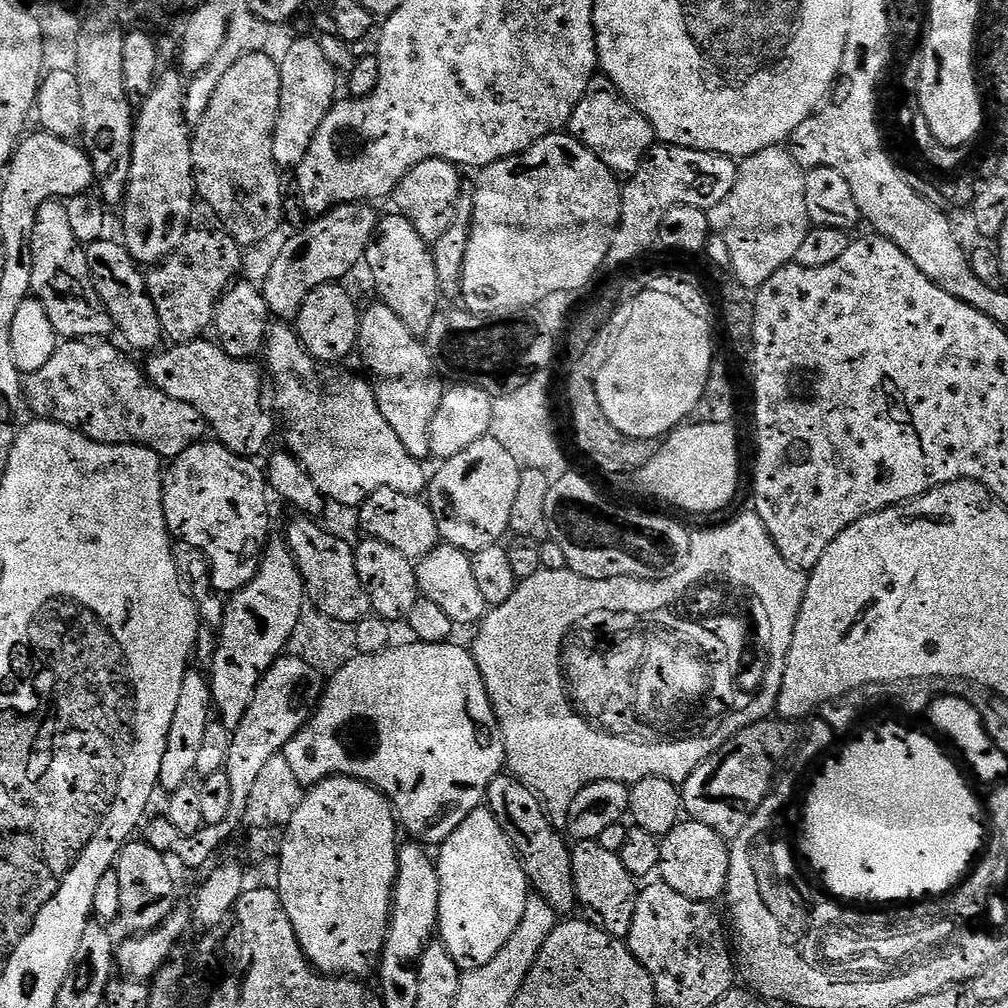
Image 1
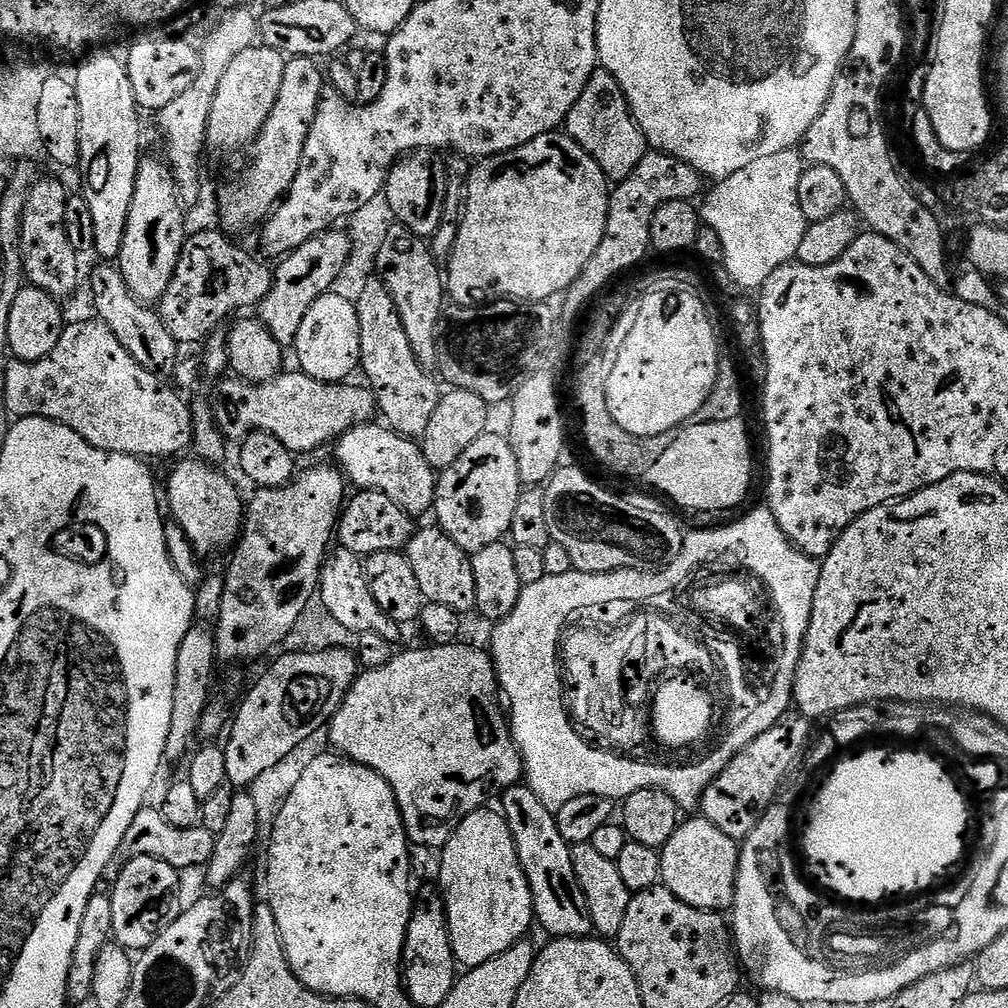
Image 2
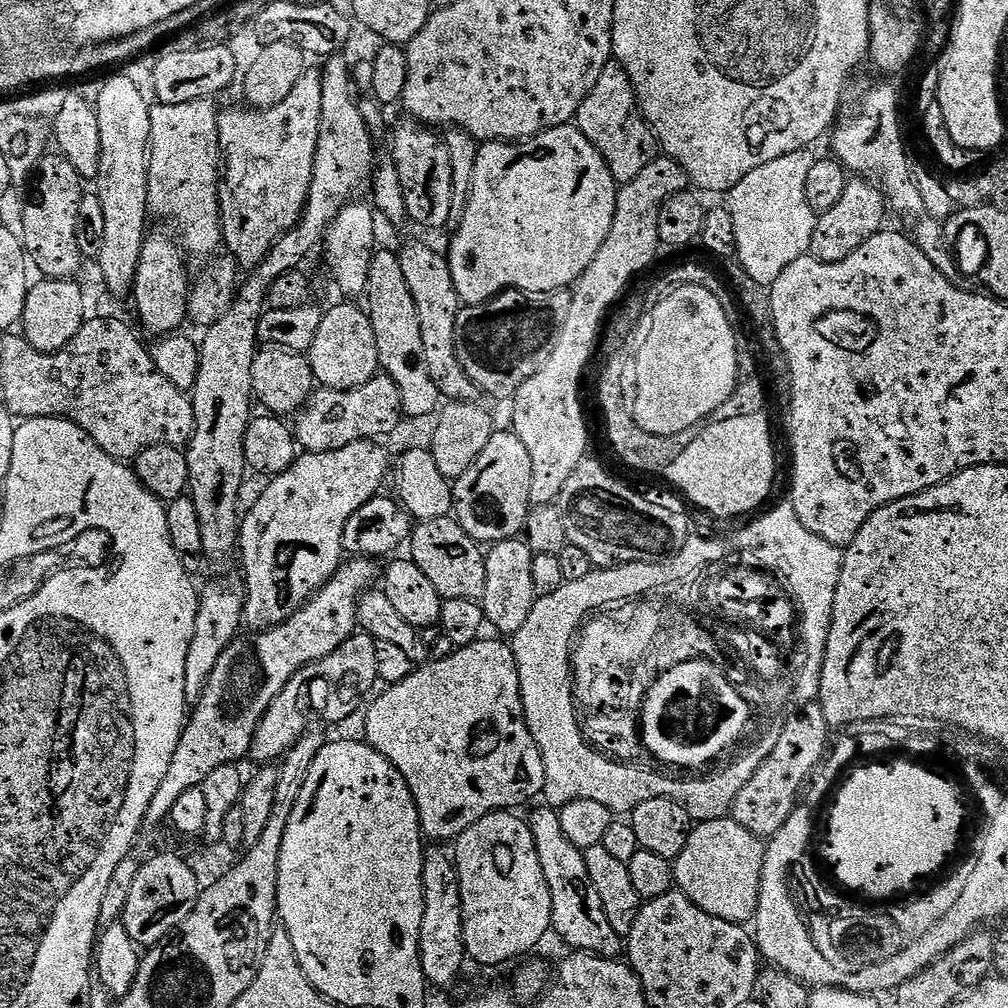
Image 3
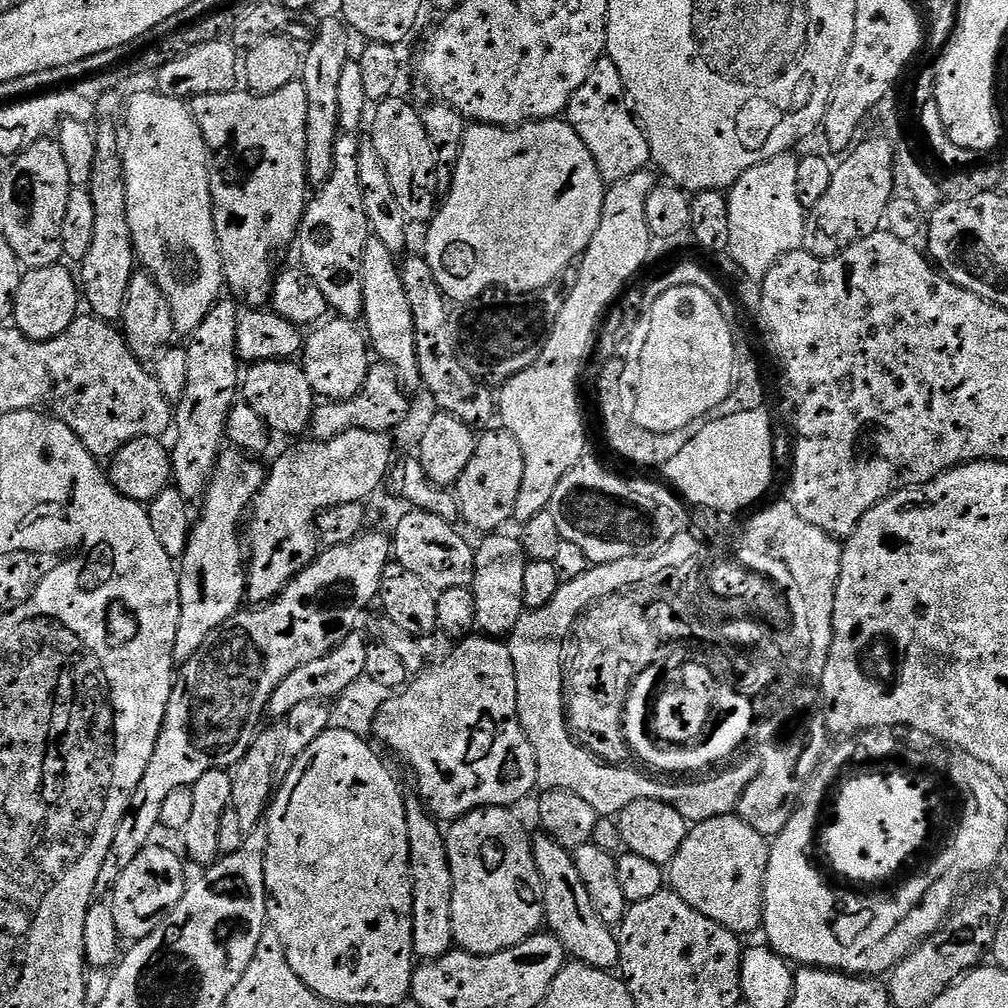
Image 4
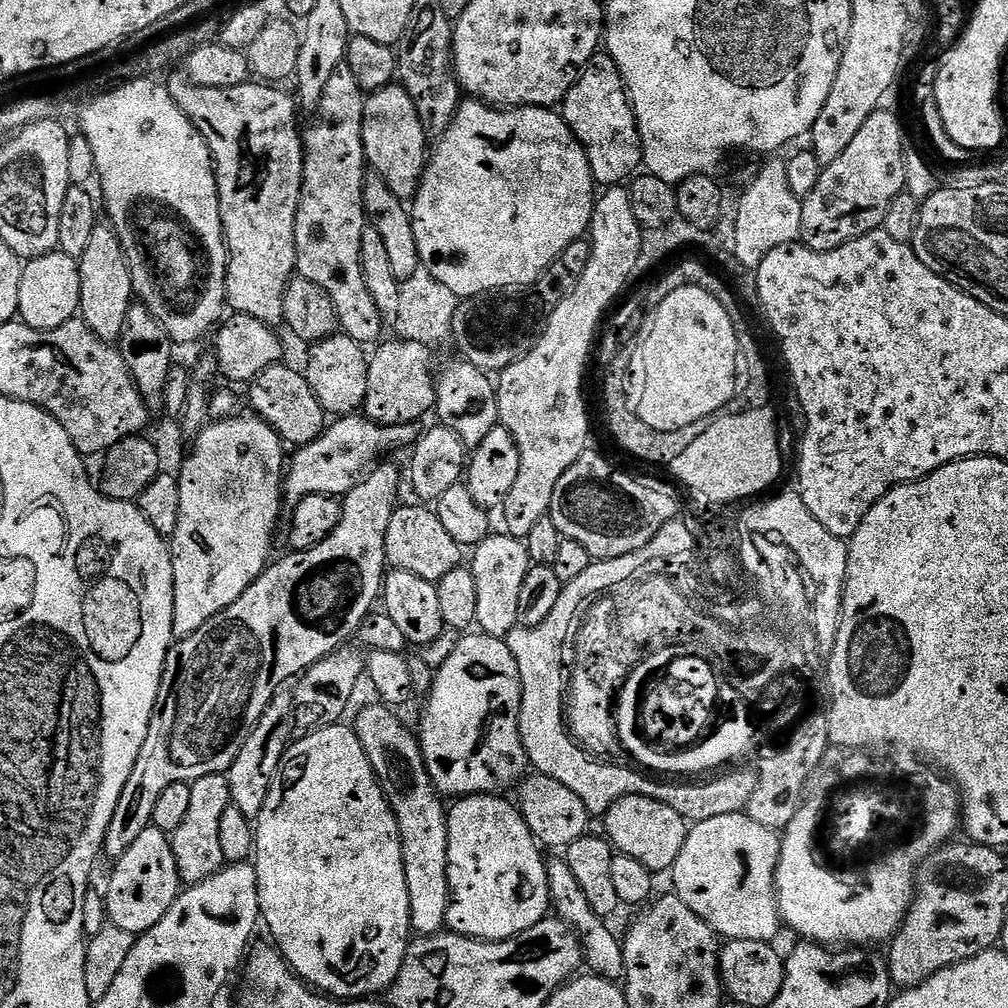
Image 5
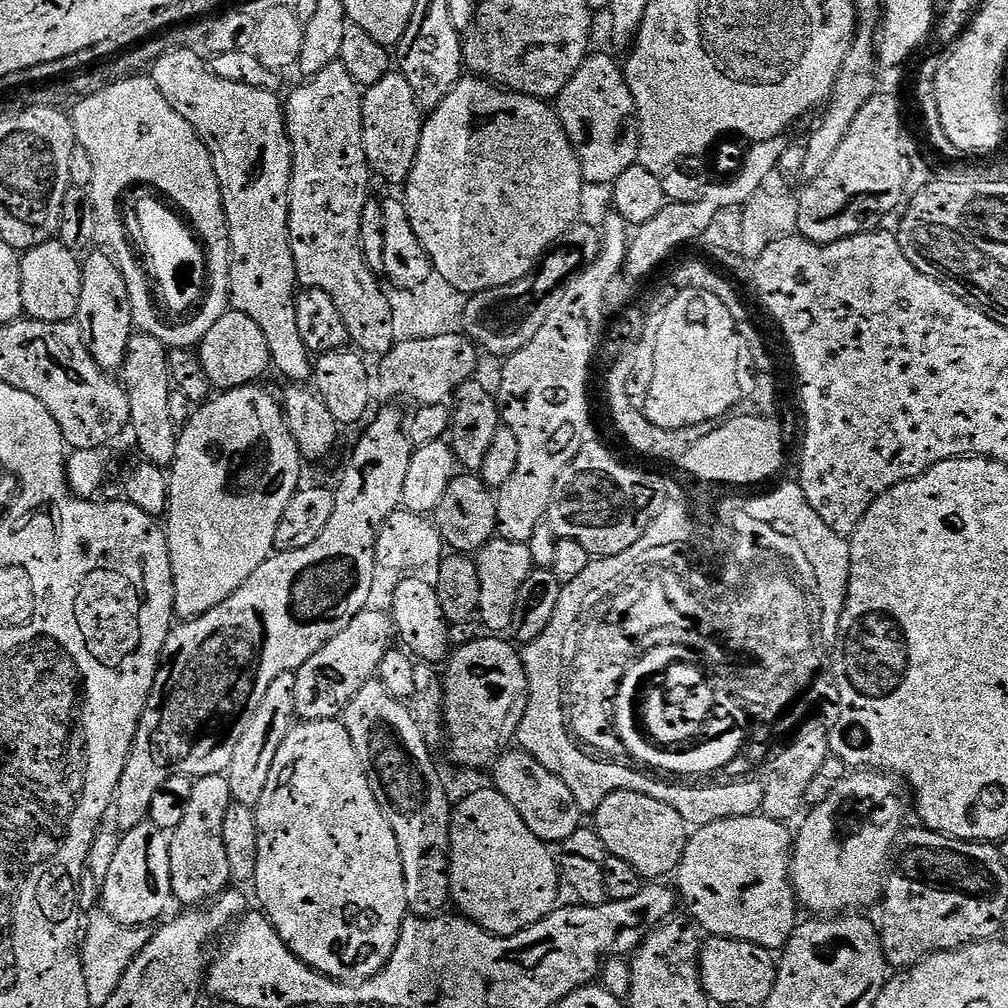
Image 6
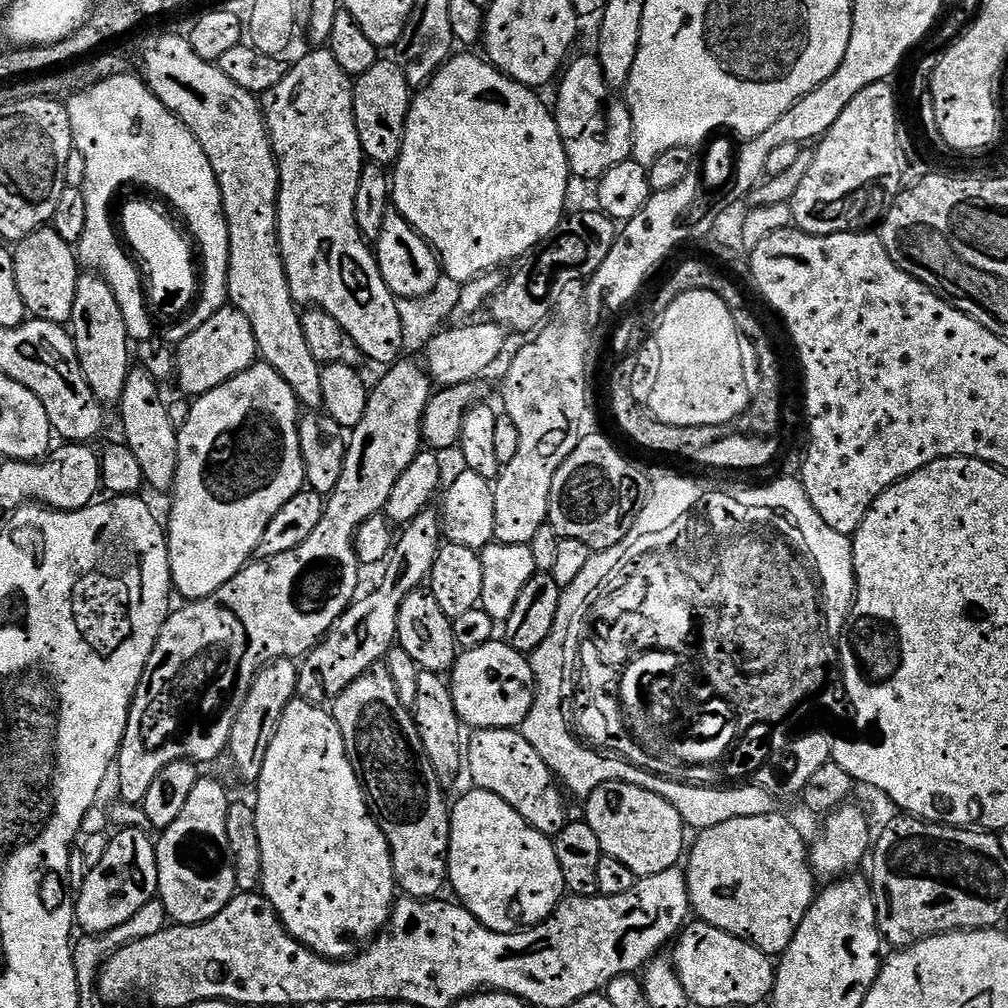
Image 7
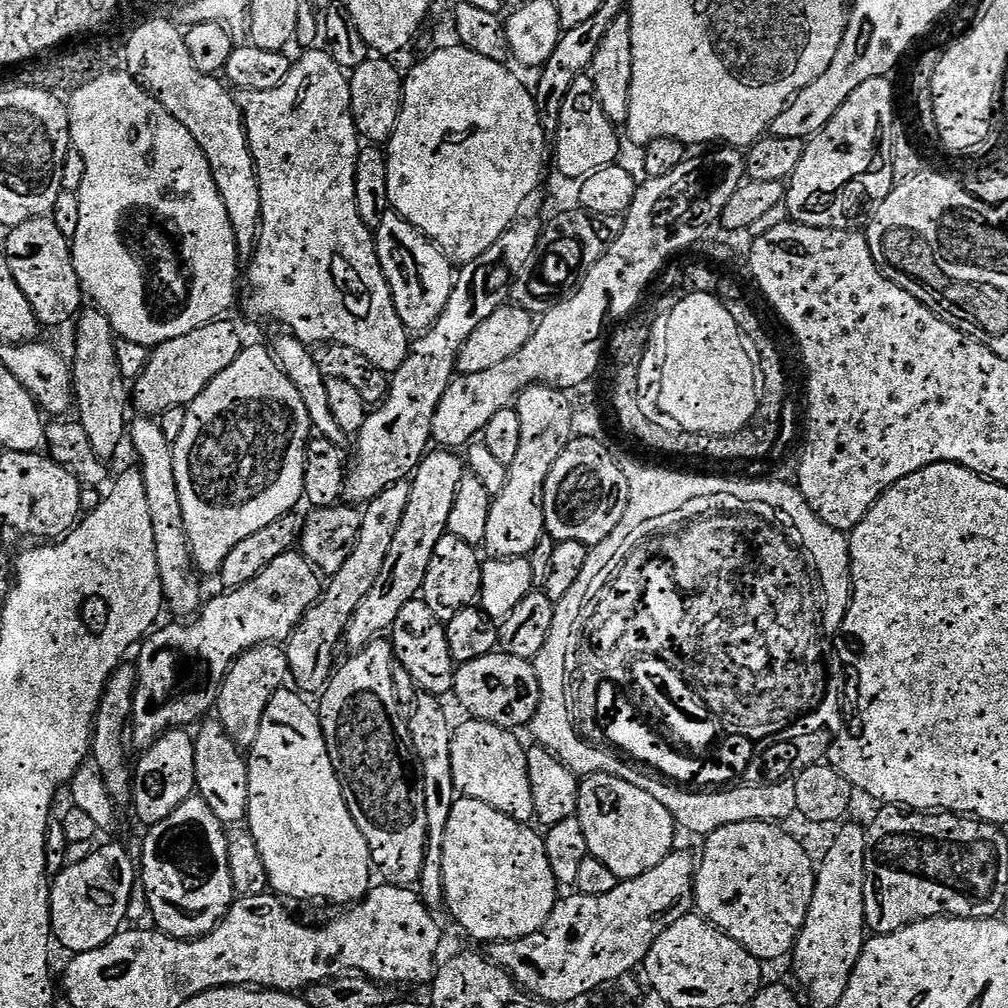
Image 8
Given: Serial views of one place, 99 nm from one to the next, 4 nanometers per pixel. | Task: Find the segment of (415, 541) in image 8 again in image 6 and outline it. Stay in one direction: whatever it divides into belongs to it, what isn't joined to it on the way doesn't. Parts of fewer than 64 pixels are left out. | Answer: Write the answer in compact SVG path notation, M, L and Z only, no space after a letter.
M367 608L358 613L338 637L332 638L318 654L314 654L299 668L294 696L296 716L299 719L337 719L361 686L375 677L396 635L391 615L373 610Z

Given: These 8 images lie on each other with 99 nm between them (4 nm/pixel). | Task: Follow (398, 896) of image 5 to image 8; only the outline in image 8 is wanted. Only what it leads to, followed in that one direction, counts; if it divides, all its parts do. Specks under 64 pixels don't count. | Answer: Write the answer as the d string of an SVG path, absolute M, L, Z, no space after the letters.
M280 688L270 698L254 733L255 740L262 742L263 746L261 752L247 757L249 796L246 827L257 844L267 883L272 884L273 893L289 901L352 906L363 901L373 883L372 851L368 849L368 838L361 821L350 807L346 785L330 751L329 737L328 740L324 737L323 719L316 717L315 710L298 693L291 692L290 688Z

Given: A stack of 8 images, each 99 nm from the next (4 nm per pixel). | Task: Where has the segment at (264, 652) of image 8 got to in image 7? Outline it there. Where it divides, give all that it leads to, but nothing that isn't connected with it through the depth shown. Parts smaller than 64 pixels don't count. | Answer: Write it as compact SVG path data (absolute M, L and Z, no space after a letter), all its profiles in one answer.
M295 659L271 660L252 679L250 690L240 704L238 716L234 718L234 728L228 739L228 752L230 757L232 756L232 764L236 767L237 774L248 786L255 785L260 777L262 762L266 758L266 750L270 746L270 738L278 726L282 710L286 710L286 706L297 695L297 673L298 664Z

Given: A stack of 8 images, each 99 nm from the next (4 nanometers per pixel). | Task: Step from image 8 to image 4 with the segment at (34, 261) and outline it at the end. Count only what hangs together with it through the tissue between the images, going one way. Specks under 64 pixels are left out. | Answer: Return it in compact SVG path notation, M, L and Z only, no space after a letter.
M59 263L45 268L33 268L21 275L16 305L12 308L12 320L15 328L26 338L49 340L65 332L76 321L82 308L82 292L74 272L64 267L63 263Z

